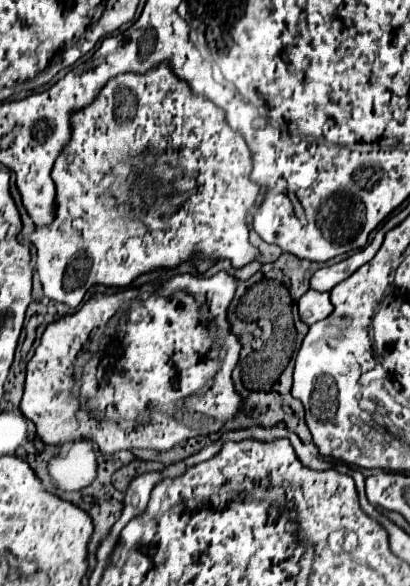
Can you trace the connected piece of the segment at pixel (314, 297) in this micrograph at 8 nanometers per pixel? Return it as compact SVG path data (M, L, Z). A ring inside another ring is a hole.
M312 289L300 297L298 301L298 313L300 319L306 325L314 325L322 319L326 319L328 313L332 313L332 303L330 303L330 295L328 293L314 293Z

